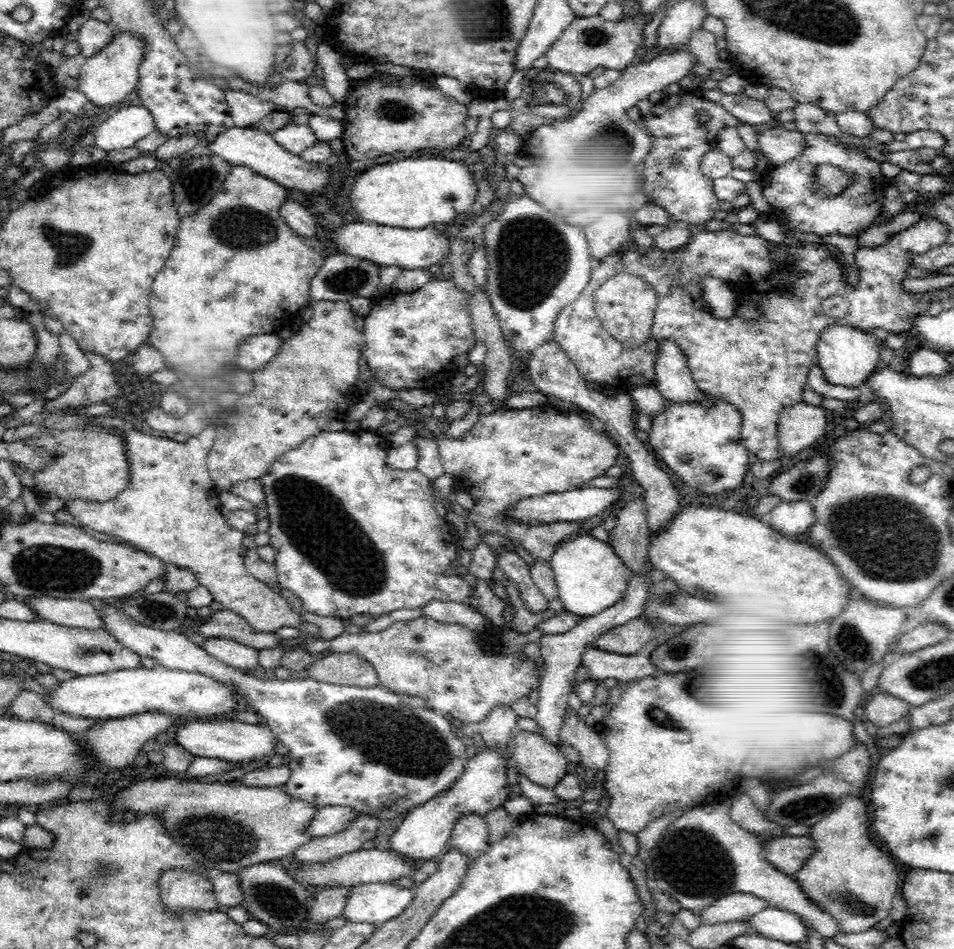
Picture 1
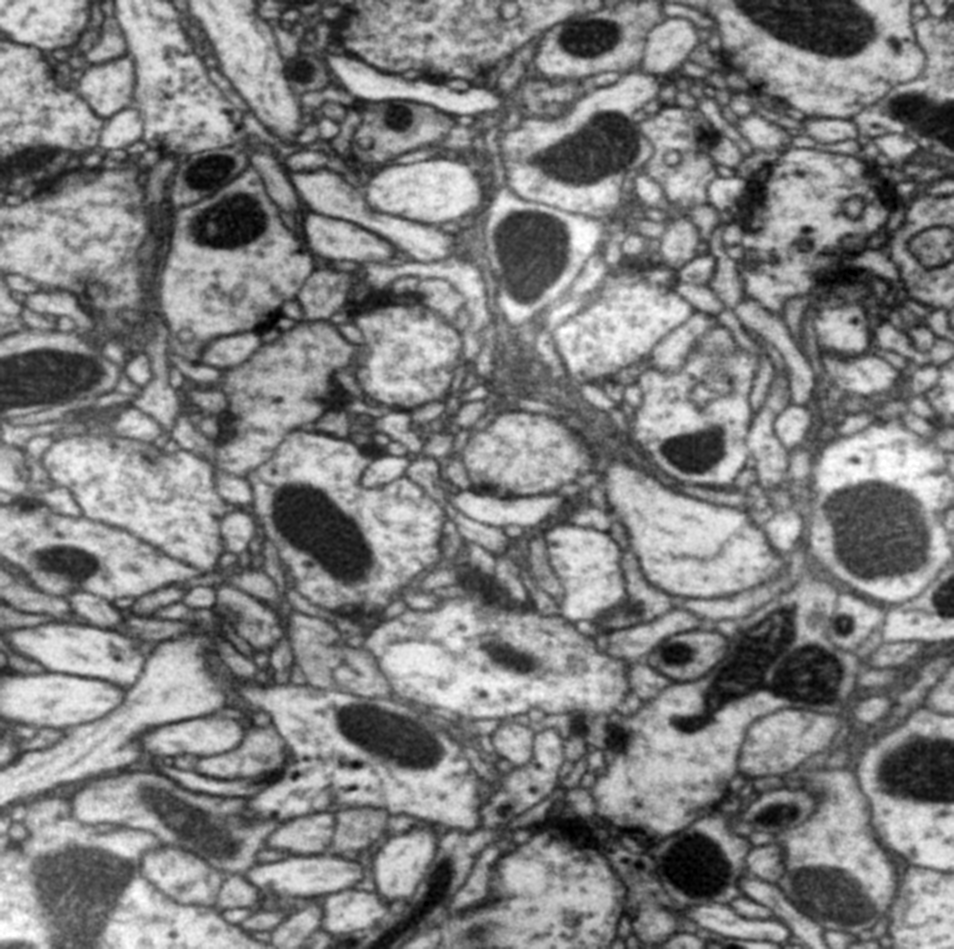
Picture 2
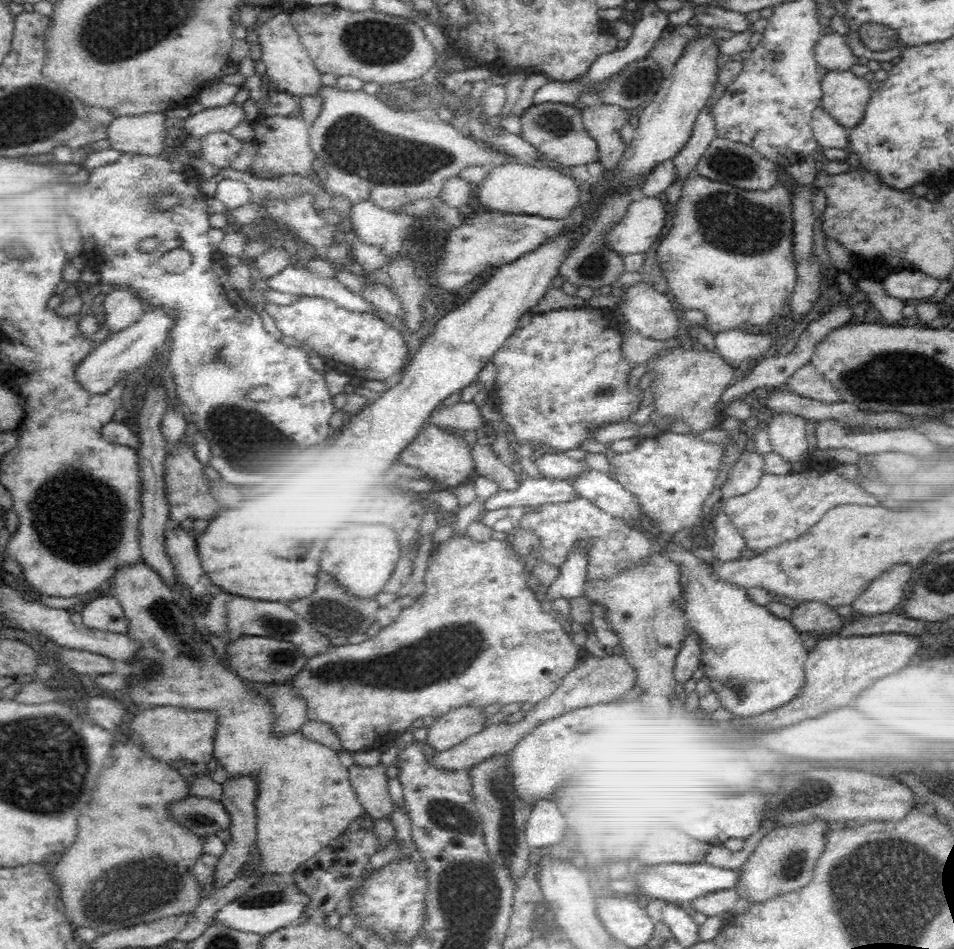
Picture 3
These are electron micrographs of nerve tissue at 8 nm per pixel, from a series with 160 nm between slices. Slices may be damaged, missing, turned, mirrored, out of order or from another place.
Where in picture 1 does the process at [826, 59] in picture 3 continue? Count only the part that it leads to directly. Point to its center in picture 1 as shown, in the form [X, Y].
[91, 37]

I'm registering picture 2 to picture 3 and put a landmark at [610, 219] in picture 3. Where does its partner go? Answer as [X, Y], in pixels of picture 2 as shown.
[343, 219]

